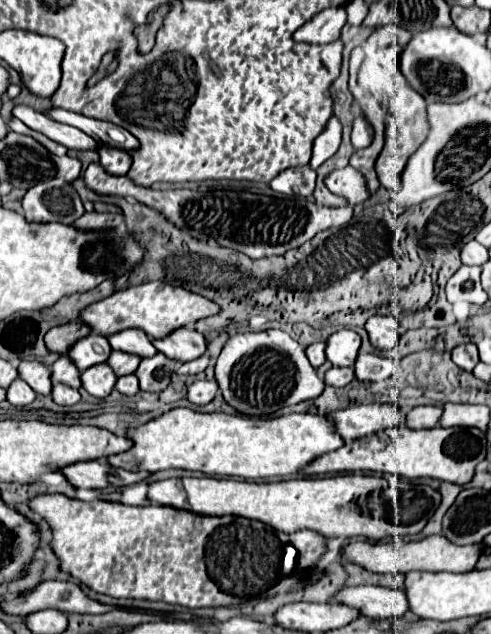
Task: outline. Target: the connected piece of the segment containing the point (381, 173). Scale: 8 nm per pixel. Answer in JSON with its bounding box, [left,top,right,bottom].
[361,45,429,191]

